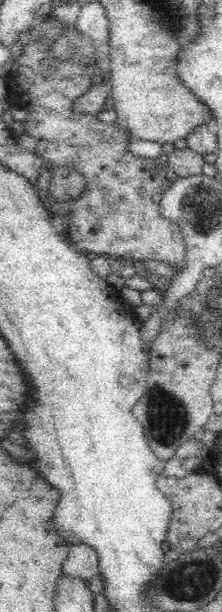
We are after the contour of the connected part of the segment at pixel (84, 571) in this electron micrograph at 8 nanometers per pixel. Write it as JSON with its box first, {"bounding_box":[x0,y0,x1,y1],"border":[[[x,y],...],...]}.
{"bounding_box":[61,544,98,585],"border":[[[71,544],[67,559],[61,567],[61,576],[79,578],[89,585],[92,577],[98,573],[97,554],[85,544]]]}

